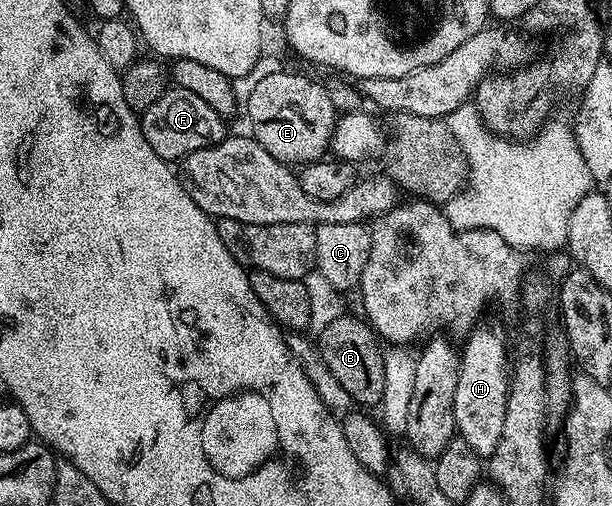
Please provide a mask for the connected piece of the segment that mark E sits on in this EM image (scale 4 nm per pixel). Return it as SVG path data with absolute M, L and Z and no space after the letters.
M284 68L258 80L254 92L246 95L248 122L255 138L270 156L285 164L319 162L329 153L338 111L332 103L329 87L304 74L287 74Z

